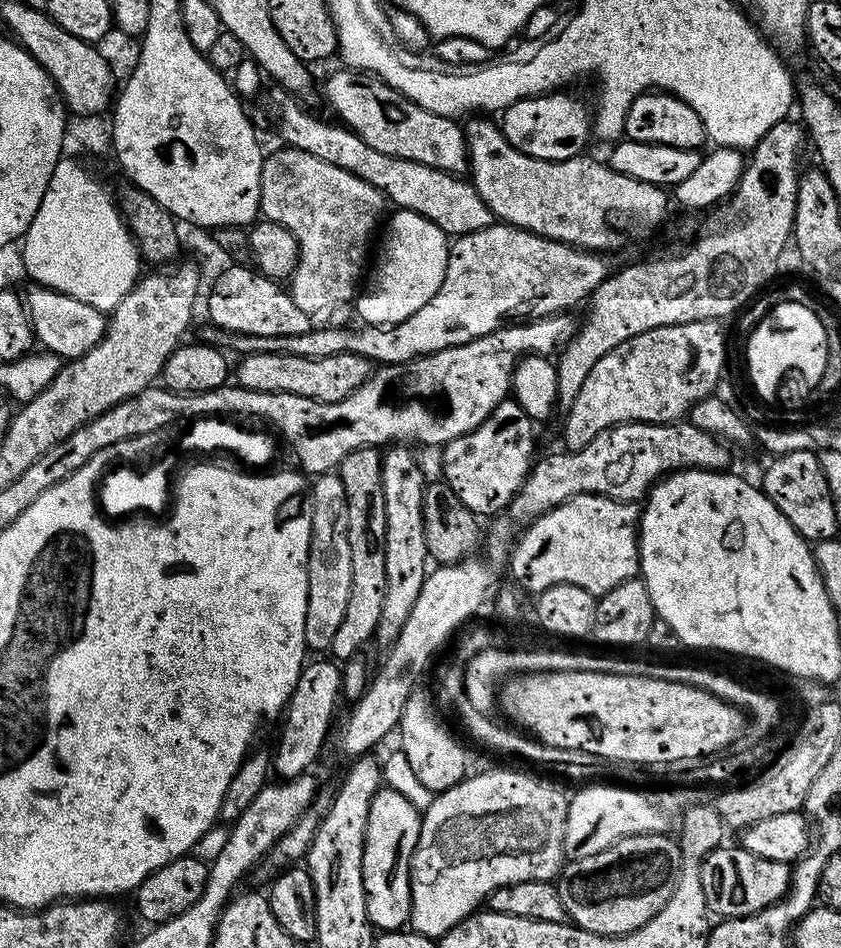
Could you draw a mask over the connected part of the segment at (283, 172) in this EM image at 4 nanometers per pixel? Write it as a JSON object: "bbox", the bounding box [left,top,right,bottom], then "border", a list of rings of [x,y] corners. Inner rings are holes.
{"bbox":[260,146,386,314],"border":[[[280,146],[277,152],[264,156],[260,175],[260,212],[263,219],[286,226],[296,239],[296,269],[290,277],[290,291],[298,310],[317,314],[327,308],[336,308],[348,299],[349,303],[357,295],[356,283],[368,256],[368,243],[372,240],[372,231],[380,215],[381,220],[385,215],[384,208],[386,201],[383,194],[370,186],[370,182],[350,174],[350,170],[342,170],[342,166],[333,166],[331,162],[322,162],[322,158],[314,158],[314,154],[306,154],[306,150]]]}

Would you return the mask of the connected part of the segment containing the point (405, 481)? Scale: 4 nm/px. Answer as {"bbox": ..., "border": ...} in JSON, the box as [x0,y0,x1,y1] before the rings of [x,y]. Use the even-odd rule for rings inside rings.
{"bbox":[374,446,430,646],"border":[[[392,446],[382,456],[382,502],[386,504],[386,598],[382,598],[382,614],[378,617],[374,640],[383,646],[393,644],[402,626],[406,626],[406,618],[410,618],[410,610],[414,610],[414,602],[418,599],[418,590],[422,590],[422,582],[430,571],[422,522],[422,494],[426,477],[416,465],[411,450],[408,446]]]}

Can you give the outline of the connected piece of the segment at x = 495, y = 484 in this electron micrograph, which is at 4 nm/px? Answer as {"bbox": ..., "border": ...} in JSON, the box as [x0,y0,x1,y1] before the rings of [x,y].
{"bbox":[439,398,536,518],"border":[[[511,398],[502,401],[493,412],[486,418],[486,422],[482,422],[474,430],[470,430],[466,434],[462,434],[458,438],[454,438],[450,443],[443,445],[439,449],[440,452],[440,472],[442,475],[443,483],[450,486],[450,490],[454,490],[454,494],[458,494],[458,498],[462,498],[462,506],[466,506],[478,518],[495,518],[507,509],[509,502],[516,497],[518,490],[523,486],[524,480],[528,476],[528,471],[532,468],[536,452],[536,432],[534,429],[534,421],[526,414],[526,410],[522,410],[522,406],[518,406],[518,402]]]}

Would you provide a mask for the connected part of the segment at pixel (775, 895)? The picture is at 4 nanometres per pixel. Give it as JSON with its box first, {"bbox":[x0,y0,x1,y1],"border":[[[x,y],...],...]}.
{"bbox":[702,846,792,918],"border":[[[721,846],[702,862],[702,894],[706,894],[706,906],[716,918],[752,916],[772,904],[776,904],[788,893],[792,884],[792,868],[770,858],[758,858],[742,846]]]}

